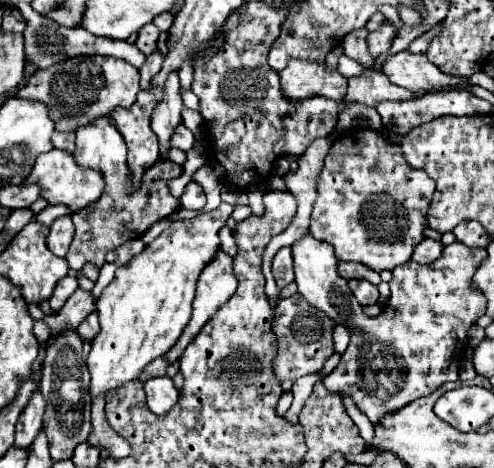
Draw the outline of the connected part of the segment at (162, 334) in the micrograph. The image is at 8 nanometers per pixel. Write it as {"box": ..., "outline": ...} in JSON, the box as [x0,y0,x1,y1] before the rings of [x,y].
{"box":[88,202,234,398],"outline":[[[222,202],[212,212],[200,212],[198,216],[190,220],[176,220],[152,244],[148,244],[140,254],[136,254],[126,266],[116,270],[114,280],[96,302],[96,312],[98,312],[102,330],[94,338],[92,350],[88,354],[88,370],[92,376],[90,394],[94,398],[100,394],[112,392],[116,386],[128,380],[136,380],[138,374],[144,370],[144,366],[148,366],[160,354],[166,354],[176,344],[176,340],[180,338],[192,314],[192,302],[194,302],[198,276],[204,270],[204,266],[208,266],[214,260],[216,252],[220,250],[218,232],[222,226],[226,226],[226,220],[230,218],[232,212],[234,212],[234,206]]]}

